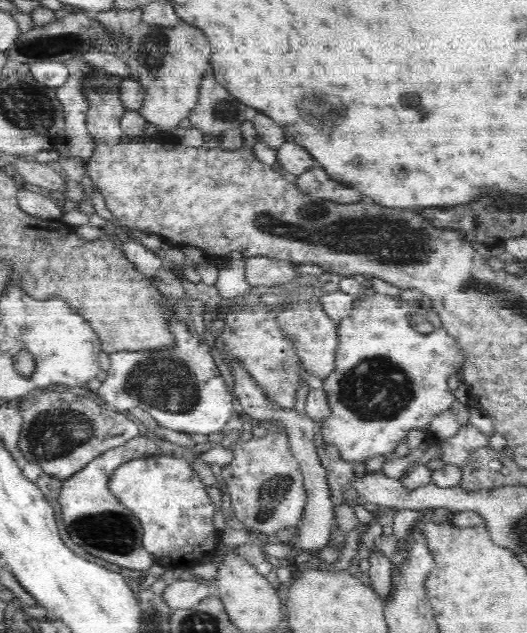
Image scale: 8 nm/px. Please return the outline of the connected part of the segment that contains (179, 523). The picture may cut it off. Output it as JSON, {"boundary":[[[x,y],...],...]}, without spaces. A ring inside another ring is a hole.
{"boundary":[[[157,453],[154,456],[140,457],[120,465],[111,475],[109,486],[111,493],[139,517],[143,525],[143,547],[151,553],[155,563],[165,568],[192,568],[205,557],[213,555],[219,548],[222,532],[215,528],[213,517],[217,513],[215,504],[207,494],[206,486],[199,479],[191,463],[183,458]]]}

